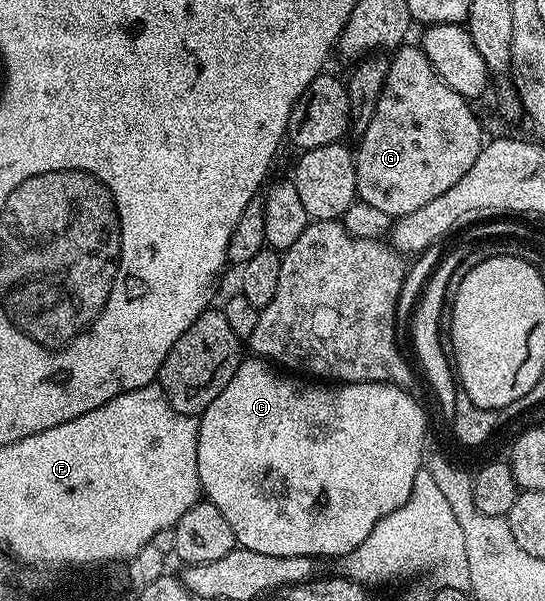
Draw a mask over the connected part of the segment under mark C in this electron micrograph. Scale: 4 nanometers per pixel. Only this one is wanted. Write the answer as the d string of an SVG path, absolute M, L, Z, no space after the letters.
M257 357L243 358L236 369L236 373L232 373L232 381L228 381L228 385L224 385L224 389L220 389L220 397L216 397L216 401L212 401L212 405L208 405L208 409L202 412L198 419L198 476L202 482L202 495L205 496L209 502L214 503L216 509L220 509L220 513L224 513L224 521L228 521L228 525L232 525L234 542L237 546L247 547L256 553L272 553L272 557L300 557L301 555L312 555L315 557L335 555L335 557L341 557L348 553L352 553L352 549L356 549L356 545L360 545L360 541L364 541L364 537L368 537L368 533L372 533L376 521L388 517L388 513L400 509L400 505L404 505L404 501L408 501L408 497L414 488L416 473L423 470L424 459L422 463L422 450L426 447L426 411L412 396L409 395L408 392L409 390L407 390L406 387L398 387L394 383L344 383L341 385L319 385L314 381L303 381L301 378L291 377L289 374L275 369L265 359Z

